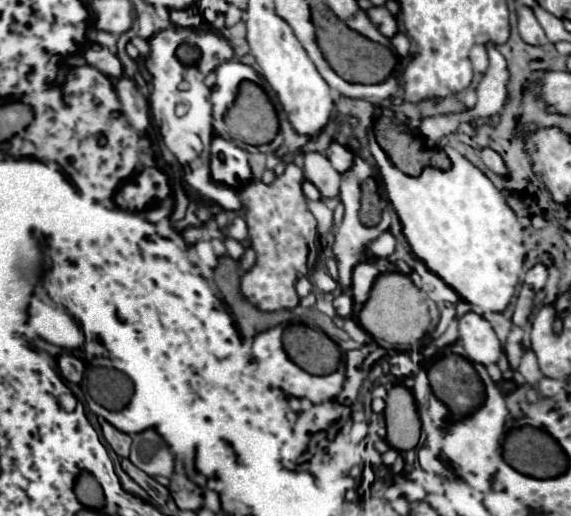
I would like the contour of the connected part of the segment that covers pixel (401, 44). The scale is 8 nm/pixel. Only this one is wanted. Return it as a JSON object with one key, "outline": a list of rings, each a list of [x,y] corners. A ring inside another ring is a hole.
{"outline":[[[398,33],[392,39],[392,43],[394,43],[394,47],[396,47],[396,51],[398,51],[400,57],[408,57],[410,55],[410,41],[408,41],[408,37],[404,33]]]}

